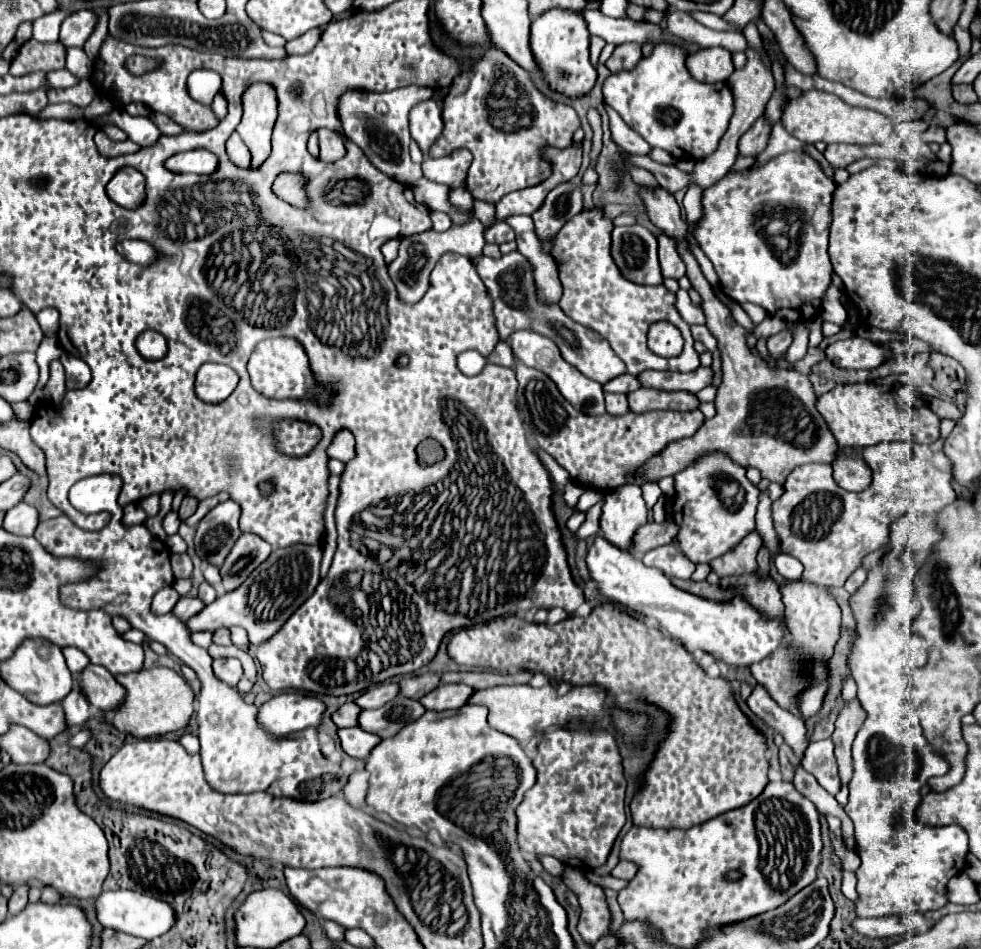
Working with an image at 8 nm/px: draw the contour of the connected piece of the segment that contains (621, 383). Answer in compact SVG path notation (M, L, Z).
M622 374L610 382L606 382L604 392L612 392L612 394L630 394L632 390L640 388L638 378L632 378L630 374Z

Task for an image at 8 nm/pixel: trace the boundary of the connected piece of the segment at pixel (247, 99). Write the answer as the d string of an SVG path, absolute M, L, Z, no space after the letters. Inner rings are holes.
M252 84L244 92L244 116L236 132L250 151L252 168L260 168L270 156L276 108L276 92L270 84Z

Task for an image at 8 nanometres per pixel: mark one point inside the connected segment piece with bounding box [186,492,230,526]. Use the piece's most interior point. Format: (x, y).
(204, 507)

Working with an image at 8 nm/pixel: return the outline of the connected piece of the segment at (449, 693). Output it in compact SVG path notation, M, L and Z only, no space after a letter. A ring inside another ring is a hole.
M440 684L436 690L420 698L420 702L426 710L456 710L468 704L474 692L476 690L466 684Z

